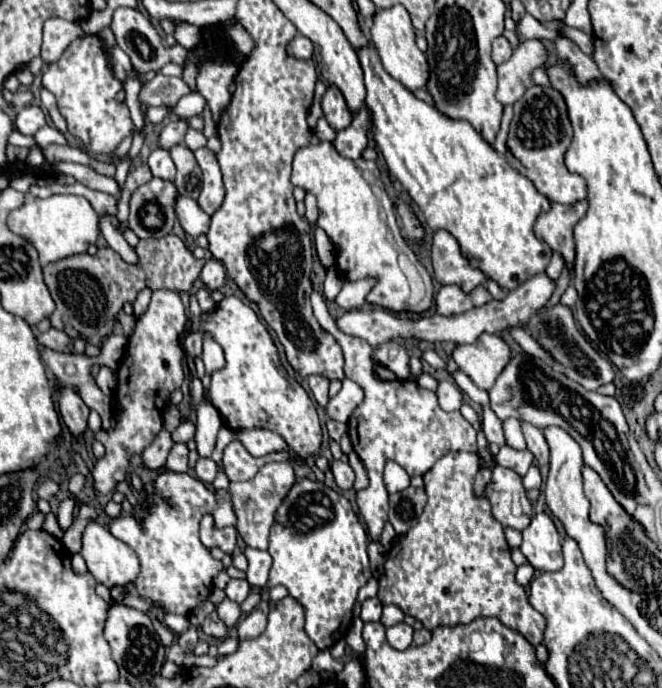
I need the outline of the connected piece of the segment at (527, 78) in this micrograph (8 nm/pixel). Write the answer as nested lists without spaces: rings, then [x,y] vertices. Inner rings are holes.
[[[528,39],[512,53],[508,61],[498,65],[498,91],[496,99],[502,105],[514,105],[524,91],[532,85],[532,71],[546,65],[548,49],[540,39]]]

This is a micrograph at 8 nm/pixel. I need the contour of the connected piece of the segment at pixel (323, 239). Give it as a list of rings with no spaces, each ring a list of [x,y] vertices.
[[[314,227],[314,245],[316,245],[316,253],[318,253],[322,267],[330,269],[334,263],[334,247],[320,227]]]

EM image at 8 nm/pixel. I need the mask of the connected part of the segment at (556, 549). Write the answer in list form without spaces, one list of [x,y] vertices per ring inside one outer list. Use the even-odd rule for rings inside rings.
[[[536,513],[530,521],[530,525],[522,531],[524,541],[520,545],[520,551],[524,553],[524,557],[528,559],[528,563],[536,569],[536,571],[558,571],[564,565],[562,559],[562,551],[560,551],[560,535],[554,527],[554,521],[546,515],[546,513]]]

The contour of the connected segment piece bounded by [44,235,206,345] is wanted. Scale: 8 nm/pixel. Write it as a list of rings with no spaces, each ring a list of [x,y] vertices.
[[[176,235],[162,239],[144,239],[138,243],[136,253],[140,257],[140,265],[128,265],[128,269],[124,267],[124,271],[108,267],[108,263],[90,253],[72,255],[46,265],[44,281],[50,289],[52,299],[56,301],[56,311],[50,315],[52,327],[64,331],[70,337],[82,337],[90,345],[100,345],[112,333],[120,307],[130,299],[134,301],[140,289],[148,285],[150,289],[190,291],[206,263],[205,259],[196,259],[184,245],[184,241]]]

